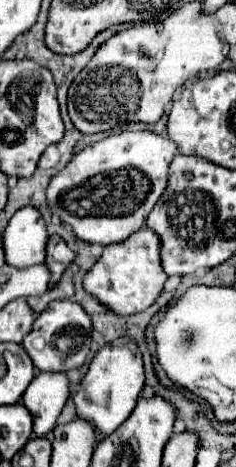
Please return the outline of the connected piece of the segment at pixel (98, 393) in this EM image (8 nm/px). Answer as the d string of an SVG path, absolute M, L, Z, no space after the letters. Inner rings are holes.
M121 337L105 345L93 357L89 371L85 373L85 377L79 383L79 389L73 395L77 417L89 421L101 437L109 437L131 415L137 397L143 389L143 383L145 383L145 371L139 347L129 337Z

